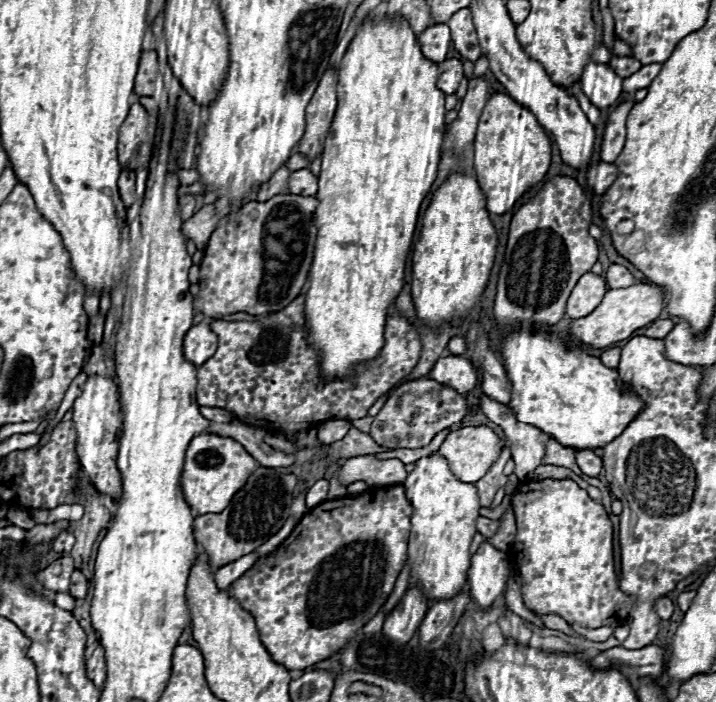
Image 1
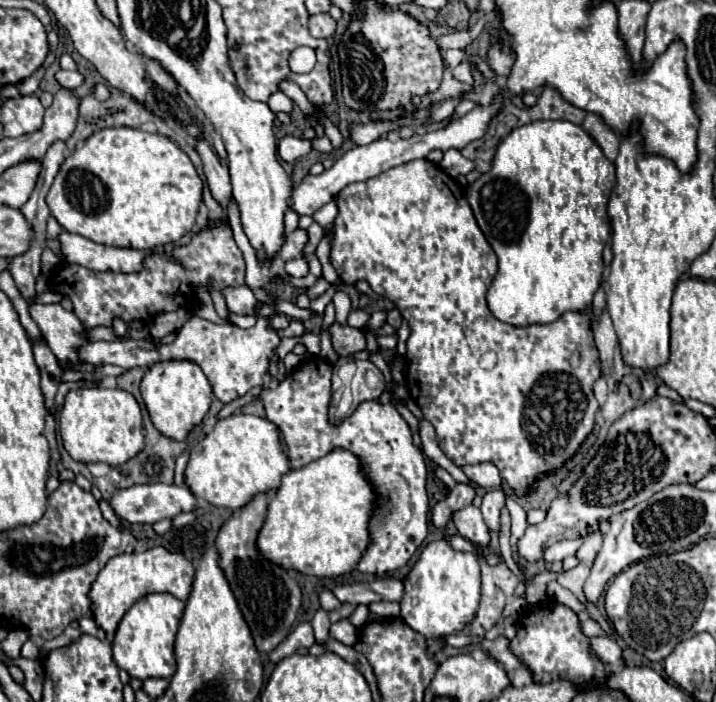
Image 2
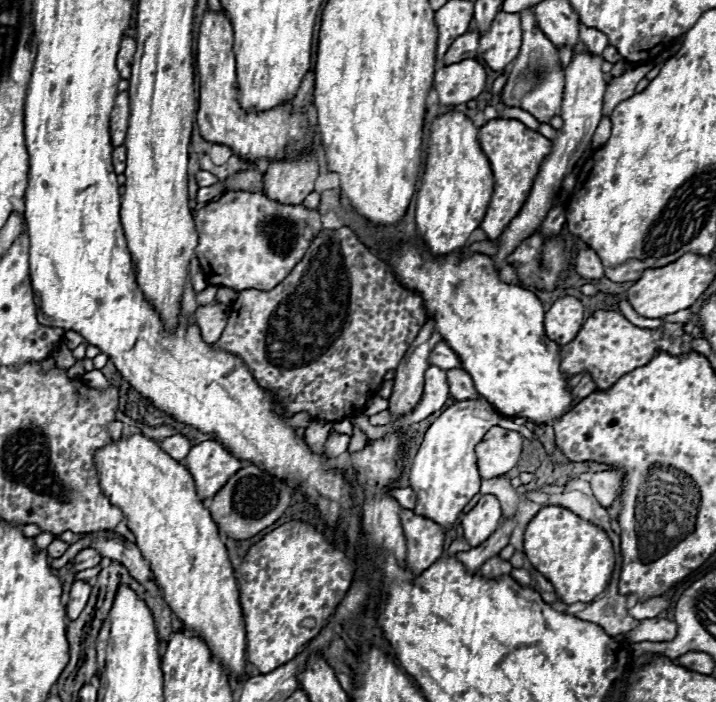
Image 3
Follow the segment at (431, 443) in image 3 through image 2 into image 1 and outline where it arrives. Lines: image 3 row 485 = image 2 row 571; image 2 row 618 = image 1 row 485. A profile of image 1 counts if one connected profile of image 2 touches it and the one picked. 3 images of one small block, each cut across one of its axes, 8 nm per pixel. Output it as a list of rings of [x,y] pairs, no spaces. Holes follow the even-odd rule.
[[[436,452],[428,458],[420,458],[402,486],[406,488],[406,496],[414,506],[408,544],[408,586],[418,586],[428,604],[454,598],[464,588],[466,572],[470,568],[470,542],[476,534],[474,522],[480,510],[476,488],[474,484],[456,480],[456,476],[450,472],[448,460]]]

